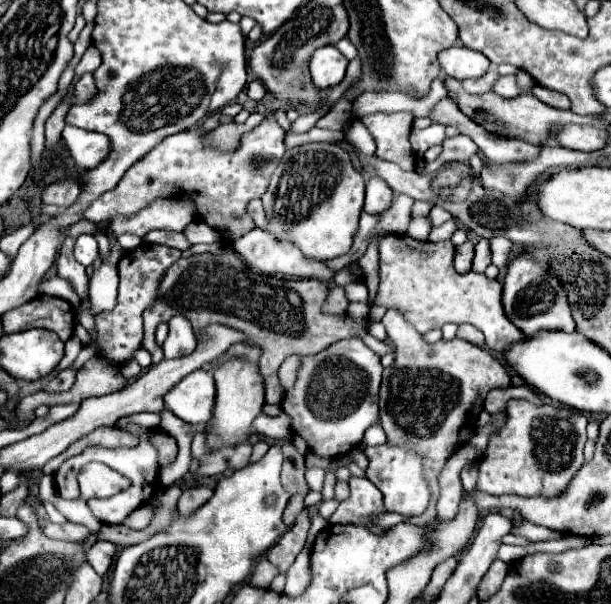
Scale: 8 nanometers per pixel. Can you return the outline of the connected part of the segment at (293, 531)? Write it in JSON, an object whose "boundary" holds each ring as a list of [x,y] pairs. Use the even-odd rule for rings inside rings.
{"boundary":[[[303,508],[303,512],[295,518],[295,524],[279,538],[279,542],[273,548],[269,548],[267,560],[285,572],[293,564],[295,556],[303,550],[309,526],[309,508]]]}

